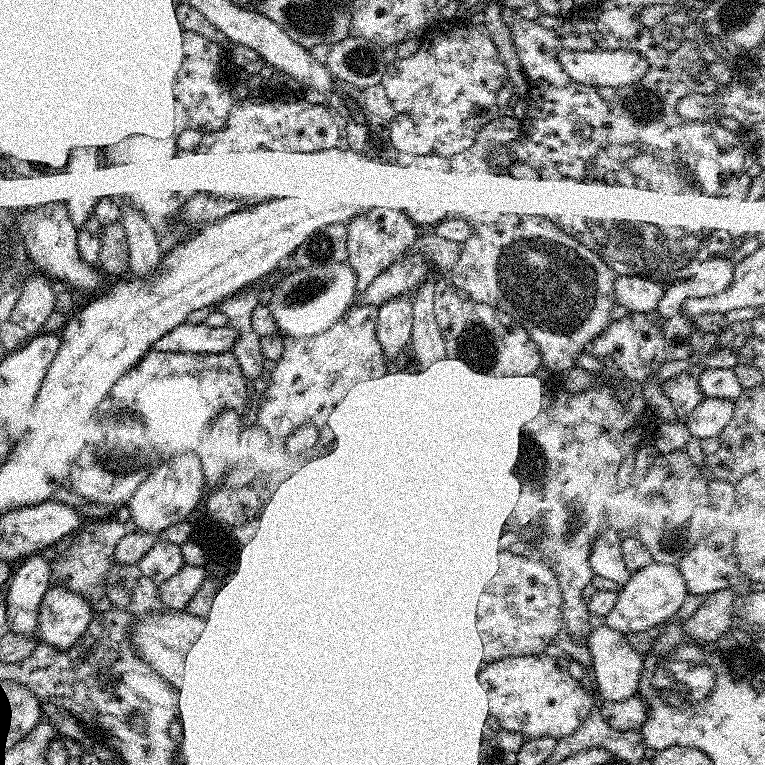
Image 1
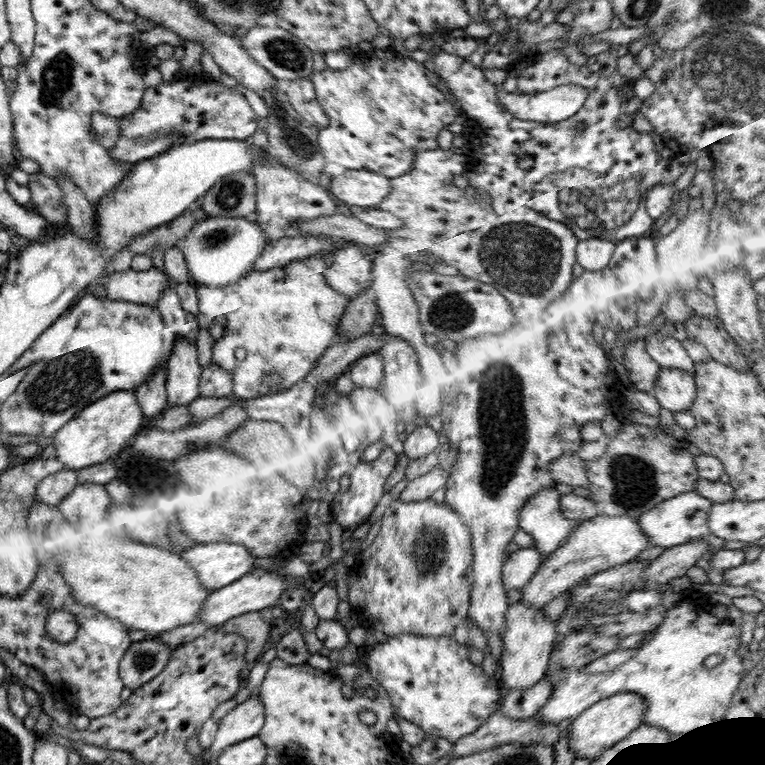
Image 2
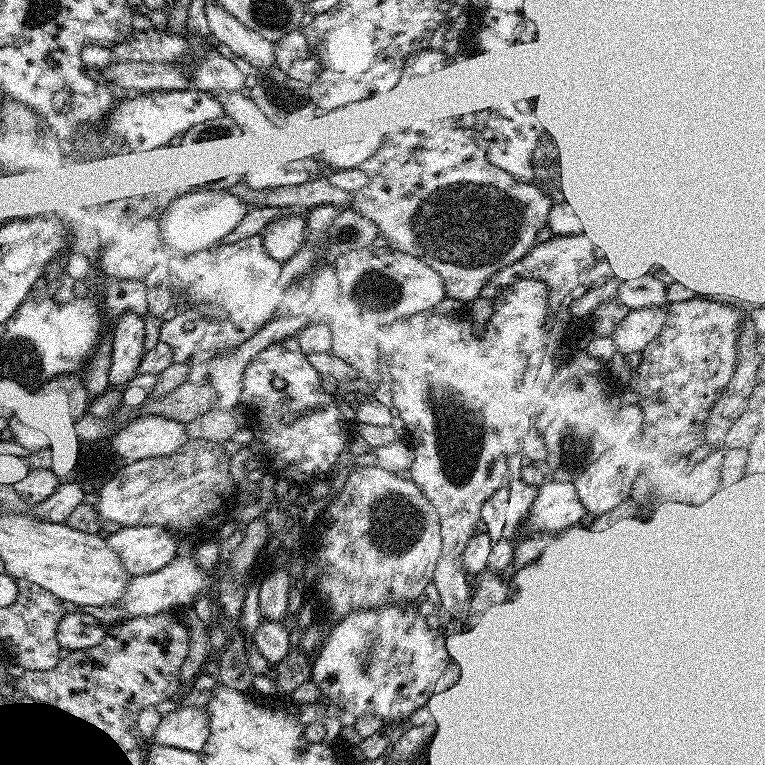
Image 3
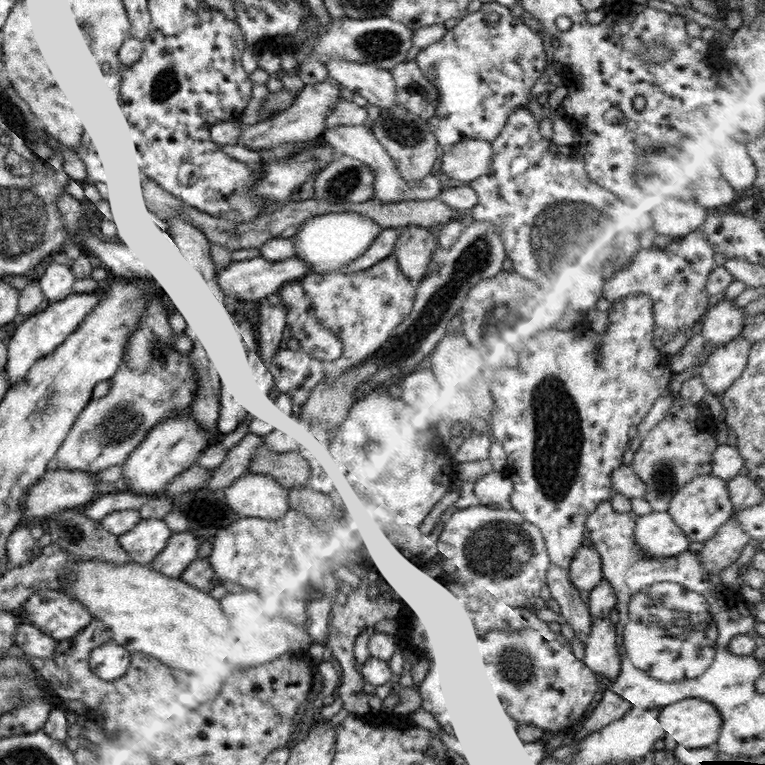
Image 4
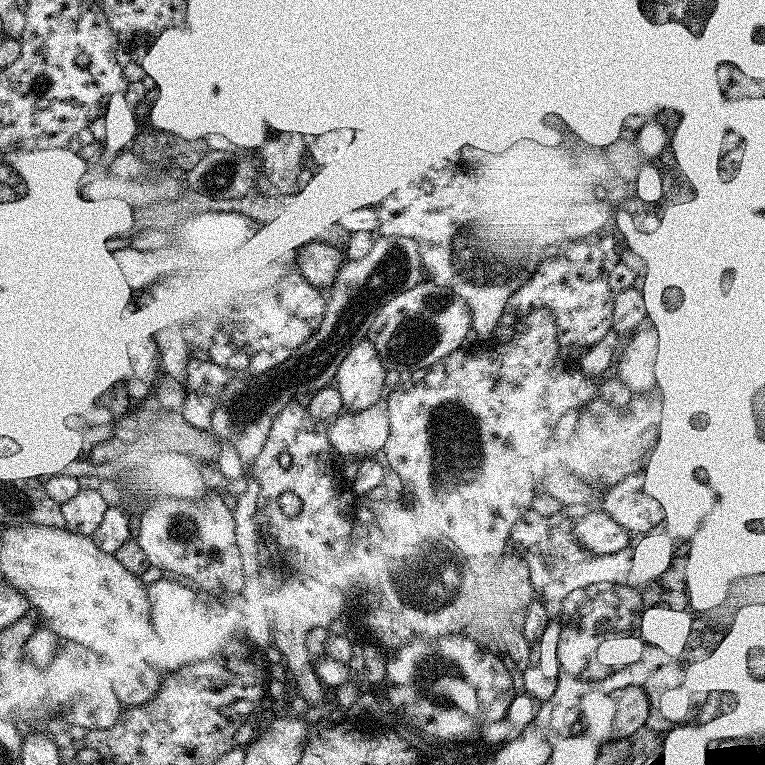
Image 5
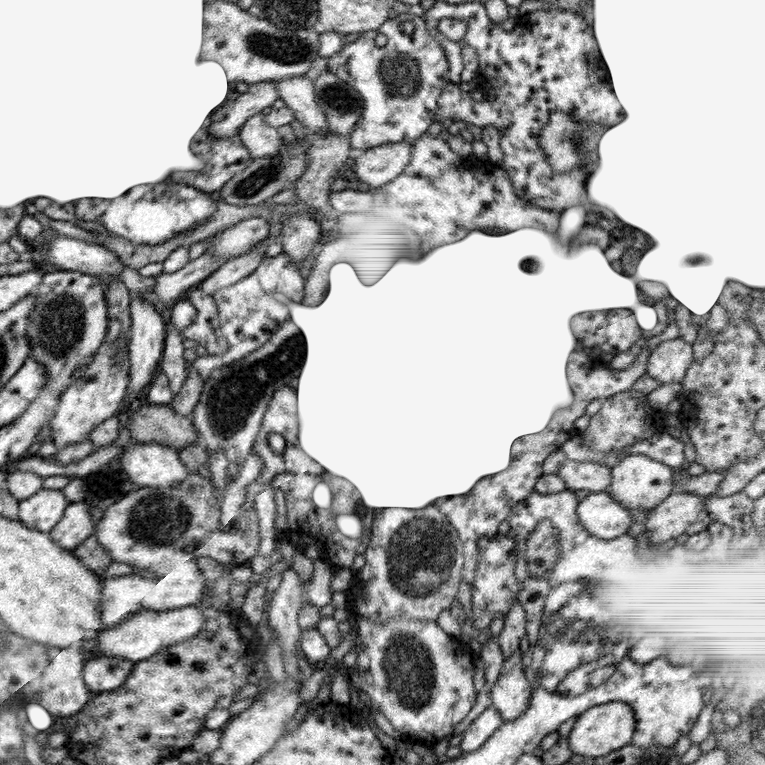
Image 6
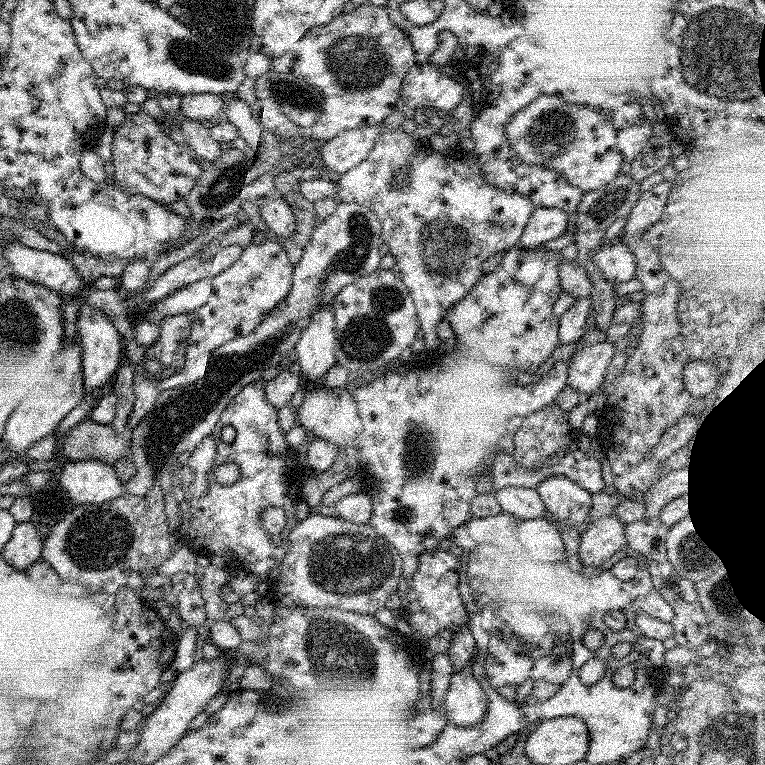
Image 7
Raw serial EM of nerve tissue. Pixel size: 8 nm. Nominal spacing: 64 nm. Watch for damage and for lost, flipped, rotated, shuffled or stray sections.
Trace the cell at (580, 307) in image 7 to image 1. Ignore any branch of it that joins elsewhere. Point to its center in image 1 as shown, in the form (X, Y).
(715, 383)

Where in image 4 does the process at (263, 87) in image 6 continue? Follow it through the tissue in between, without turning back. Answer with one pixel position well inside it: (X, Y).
(303, 121)

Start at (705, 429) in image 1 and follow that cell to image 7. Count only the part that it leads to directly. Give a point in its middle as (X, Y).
(587, 368)

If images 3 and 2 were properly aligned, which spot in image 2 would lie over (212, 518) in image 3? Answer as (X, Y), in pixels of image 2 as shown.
(280, 548)

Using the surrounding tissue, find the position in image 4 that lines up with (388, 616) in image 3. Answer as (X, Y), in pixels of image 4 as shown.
(530, 640)

